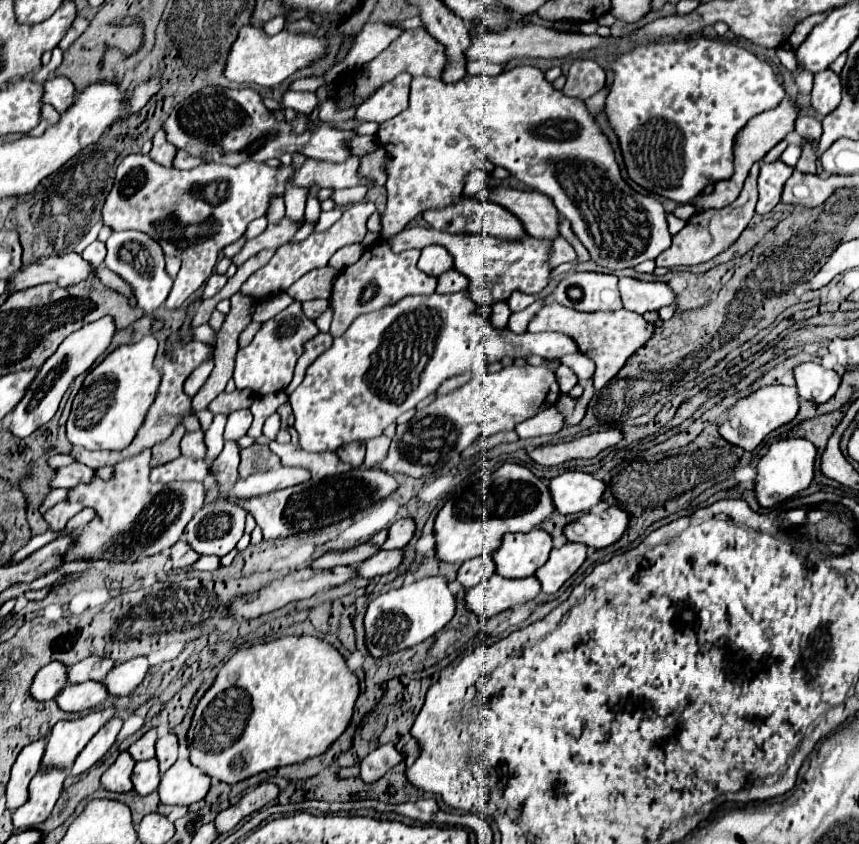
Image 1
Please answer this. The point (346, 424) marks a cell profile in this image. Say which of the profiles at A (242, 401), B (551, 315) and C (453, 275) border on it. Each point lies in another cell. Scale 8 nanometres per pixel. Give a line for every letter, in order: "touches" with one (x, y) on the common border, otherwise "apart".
A: apart
B: touches (558, 332)
C: touches (451, 292)

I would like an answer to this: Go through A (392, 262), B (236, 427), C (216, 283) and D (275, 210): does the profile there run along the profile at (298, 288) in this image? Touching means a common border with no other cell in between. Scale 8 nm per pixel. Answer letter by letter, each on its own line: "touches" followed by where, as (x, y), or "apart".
A: touches (333, 284)
B: apart
C: apart
D: apart

